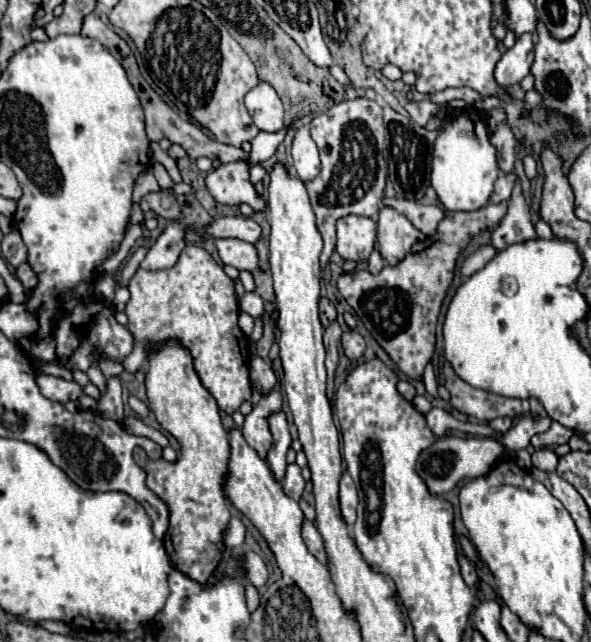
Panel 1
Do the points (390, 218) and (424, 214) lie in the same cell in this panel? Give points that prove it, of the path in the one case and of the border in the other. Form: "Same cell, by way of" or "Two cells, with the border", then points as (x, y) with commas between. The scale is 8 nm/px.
Two cells, with the border (383, 205), (396, 209), (398, 213), (404, 215), (425, 236)

